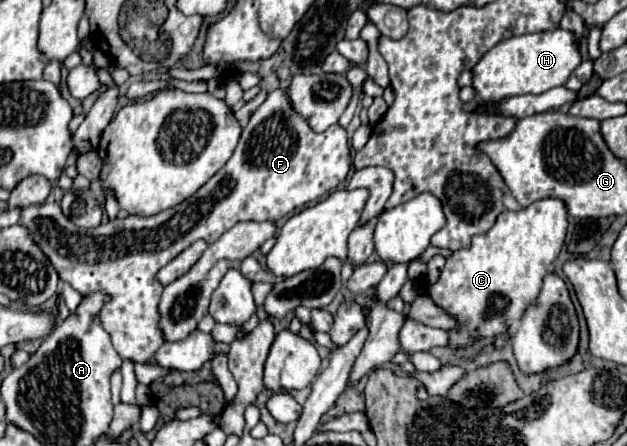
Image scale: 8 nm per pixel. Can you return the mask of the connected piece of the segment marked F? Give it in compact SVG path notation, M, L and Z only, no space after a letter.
M275 89L273 93L269 93L269 97L263 101L263 105L251 115L247 127L245 127L243 133L241 133L239 145L237 145L237 149L233 151L233 157L231 157L197 193L193 193L189 199L185 199L185 201L179 203L177 207L165 209L165 211L161 211L161 213L157 213L157 215L151 215L151 217L141 217L141 215L129 215L129 217L125 217L125 219L119 219L119 217L117 217L117 219L113 219L113 221L109 221L109 223L101 223L99 227L83 229L83 227L73 225L73 223L61 213L61 207L59 207L57 203L43 203L43 205L37 205L37 207L25 207L25 209L21 211L21 223L23 223L25 227L29 227L29 233L33 235L33 239L37 239L37 245L45 251L45 255L49 255L49 261L53 263L55 271L59 273L59 277L61 277L63 281L71 283L81 295L87 295L87 293L93 293L93 291L103 291L103 293L109 293L109 295L111 295L111 301L109 301L109 303L103 307L103 311L101 311L101 325L103 325L103 329L111 335L113 347L117 349L117 353L119 353L121 357L129 357L129 359L133 359L133 361L137 361L137 363L147 363L147 361L153 357L153 353L165 343L165 339L163 339L163 335L161 335L161 331L159 331L159 327L157 327L157 303L159 303L163 285L157 283L157 279L155 279L155 273L157 273L163 265L167 265L173 257L177 257L181 251L185 251L191 243L195 243L195 241L199 241L199 239L203 239L207 245L215 243L225 231L229 231L229 229L231 229L235 223L239 223L239 221L279 221L281 217L293 213L295 209L301 209L303 205L307 205L307 203L311 203L311 201L317 201L317 199L323 197L325 193L333 191L341 181L345 181L345 177L347 177L347 173L349 173L349 167L351 167L351 151L349 151L349 145L347 145L347 133L345 133L345 129L339 127L339 125L333 125L333 127L329 127L329 129L323 131L323 133L315 133L315 131L309 127L307 119L301 117L301 115L293 109L287 91L285 91L285 89Z

